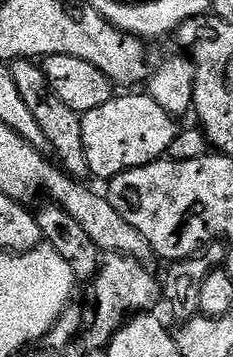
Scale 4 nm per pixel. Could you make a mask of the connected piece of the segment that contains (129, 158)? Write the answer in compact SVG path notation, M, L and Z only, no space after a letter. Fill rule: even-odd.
M122 93L113 99L109 99L100 109L92 109L82 115L82 132L84 133L84 149L88 153L88 165L90 175L99 175L103 181L115 179L120 173L124 173L133 167L143 167L166 155L168 145L172 145L172 137L179 133L179 124L176 125L175 116L160 109L154 98L149 93L142 95L130 95L134 93Z

